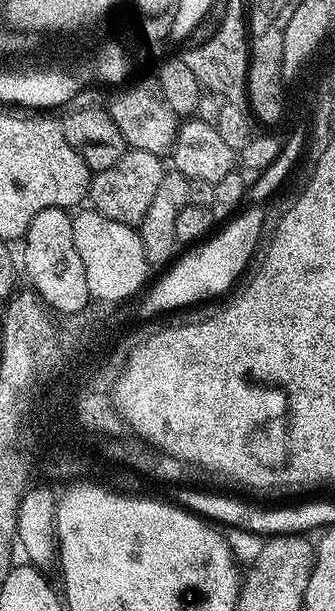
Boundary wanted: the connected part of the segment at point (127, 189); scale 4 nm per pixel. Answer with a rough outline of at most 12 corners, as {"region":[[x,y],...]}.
{"region":[[125,150],[91,176],[91,210],[136,227],[166,170]]}

